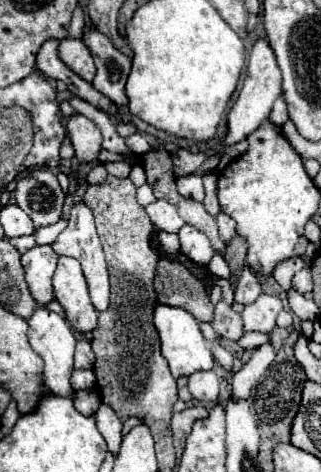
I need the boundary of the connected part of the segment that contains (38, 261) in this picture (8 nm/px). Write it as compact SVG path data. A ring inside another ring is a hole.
M36 246L22 254L22 266L26 270L26 284L38 306L46 306L54 300L52 276L58 256L50 246Z

